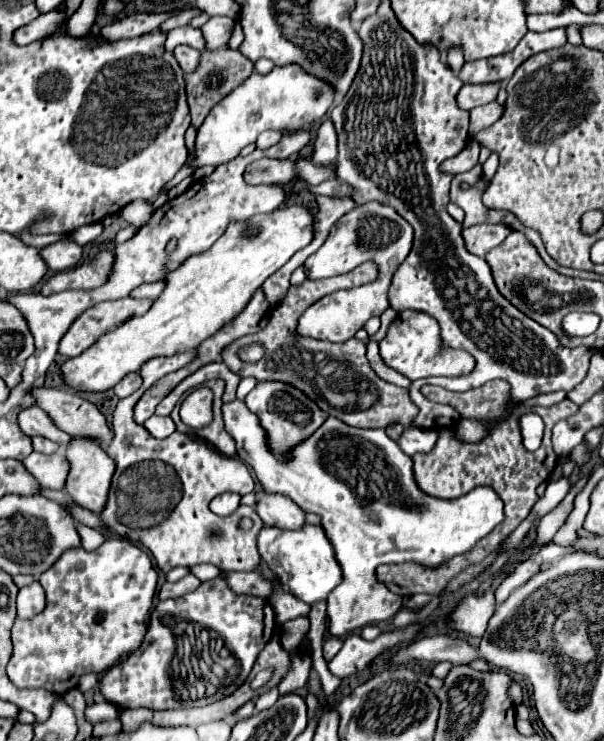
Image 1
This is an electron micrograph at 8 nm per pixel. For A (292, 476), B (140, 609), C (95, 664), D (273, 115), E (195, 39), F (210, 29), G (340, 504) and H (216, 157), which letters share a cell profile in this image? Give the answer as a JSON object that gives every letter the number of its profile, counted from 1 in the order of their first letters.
{"A":1,"B":2,"C":2,"D":3,"E":4,"F":5,"G":1,"H":3}

